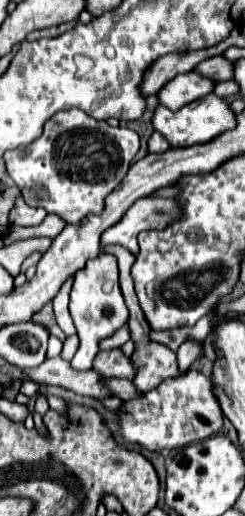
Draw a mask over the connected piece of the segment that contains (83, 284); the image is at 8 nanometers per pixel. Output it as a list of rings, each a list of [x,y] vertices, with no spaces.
[[[98,255],[96,259],[88,261],[86,267],[80,269],[80,273],[76,273],[70,293],[70,315],[80,337],[80,347],[72,359],[72,367],[76,367],[78,371],[92,369],[92,363],[100,351],[98,343],[106,337],[112,337],[114,331],[128,321],[128,309],[118,285],[118,267],[112,255]]]

